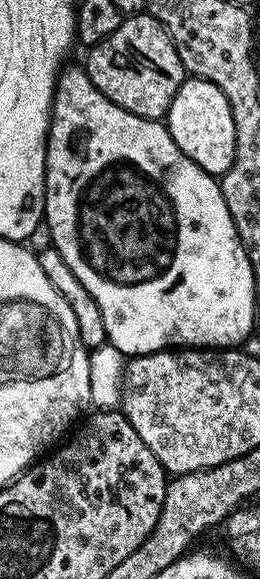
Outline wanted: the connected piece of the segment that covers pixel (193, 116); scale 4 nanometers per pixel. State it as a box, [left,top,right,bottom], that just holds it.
[165,78,237,177]

